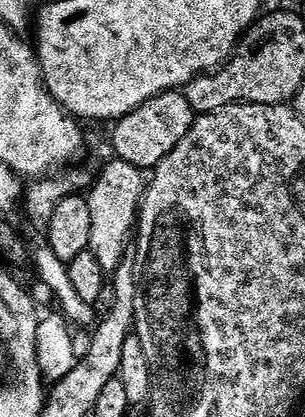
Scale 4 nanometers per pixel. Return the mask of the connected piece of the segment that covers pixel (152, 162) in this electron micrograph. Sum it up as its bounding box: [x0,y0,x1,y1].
[111,91,197,171]

